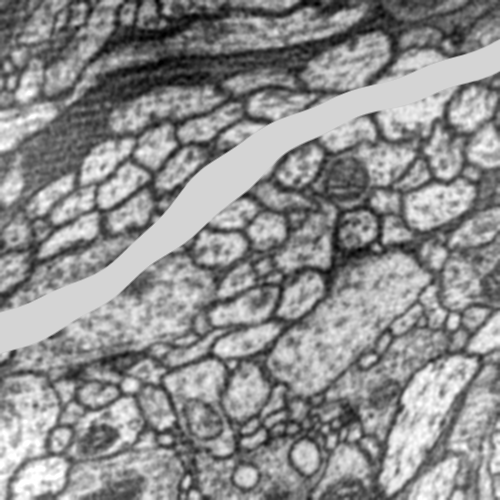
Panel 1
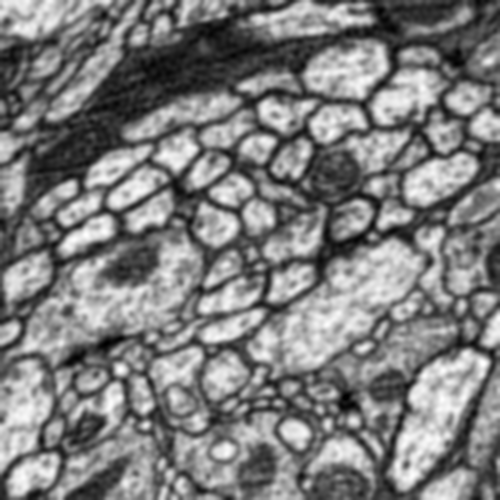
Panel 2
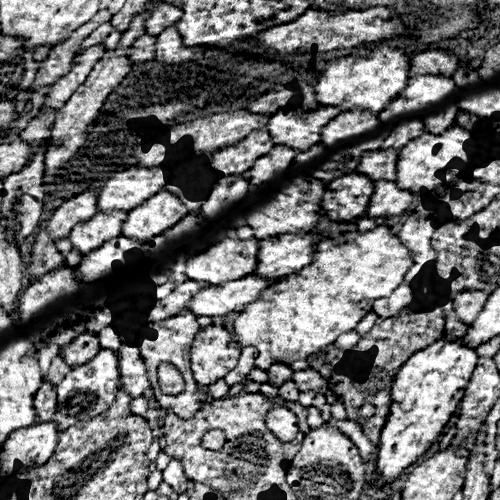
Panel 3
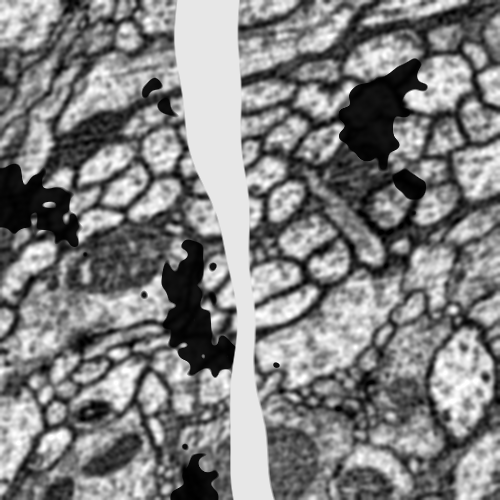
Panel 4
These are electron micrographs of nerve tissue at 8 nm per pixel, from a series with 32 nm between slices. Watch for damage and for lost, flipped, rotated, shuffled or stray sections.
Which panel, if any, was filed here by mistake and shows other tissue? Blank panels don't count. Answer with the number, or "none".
none

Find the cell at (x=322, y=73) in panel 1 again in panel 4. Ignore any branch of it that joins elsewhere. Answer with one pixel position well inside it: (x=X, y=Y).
(x=392, y=57)

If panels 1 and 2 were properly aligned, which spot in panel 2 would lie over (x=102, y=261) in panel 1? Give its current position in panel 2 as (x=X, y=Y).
(x=117, y=267)

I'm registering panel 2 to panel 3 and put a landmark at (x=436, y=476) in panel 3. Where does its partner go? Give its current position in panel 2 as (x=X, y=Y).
(x=450, y=486)

